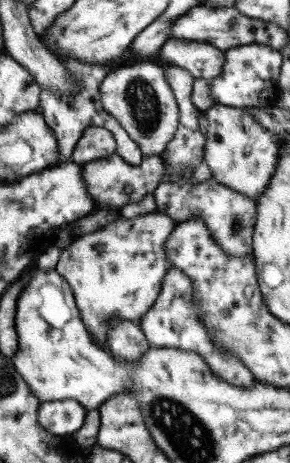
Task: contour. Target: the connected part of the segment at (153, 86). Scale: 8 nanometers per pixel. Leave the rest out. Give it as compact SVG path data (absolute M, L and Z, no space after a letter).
M152 62L123 66L108 74L98 87L102 108L139 146L144 156L159 156L171 141L178 125L178 107L166 82L164 67Z

